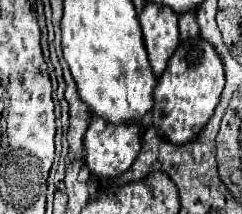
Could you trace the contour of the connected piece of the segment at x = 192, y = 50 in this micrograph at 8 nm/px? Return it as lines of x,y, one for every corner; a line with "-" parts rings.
200,35
182,41
174,55
170,57
166,71
162,73
154,89
152,107
154,127
160,129
170,143
182,145
192,141
214,113
222,89
224,89
224,69
214,47

